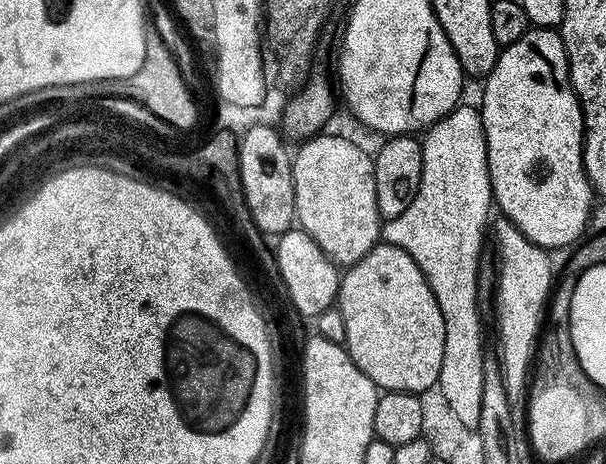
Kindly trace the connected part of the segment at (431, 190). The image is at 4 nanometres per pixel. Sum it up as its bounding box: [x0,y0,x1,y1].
[381,104,492,428]

